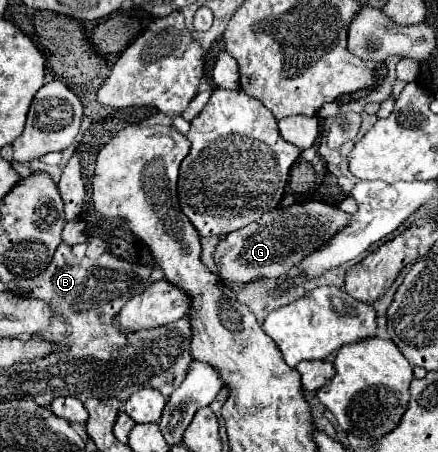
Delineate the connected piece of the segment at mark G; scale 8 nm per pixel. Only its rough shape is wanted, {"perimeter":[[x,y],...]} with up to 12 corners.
{"perimeter":[[317,200],[227,234],[221,286],[285,276],[351,214]]}

